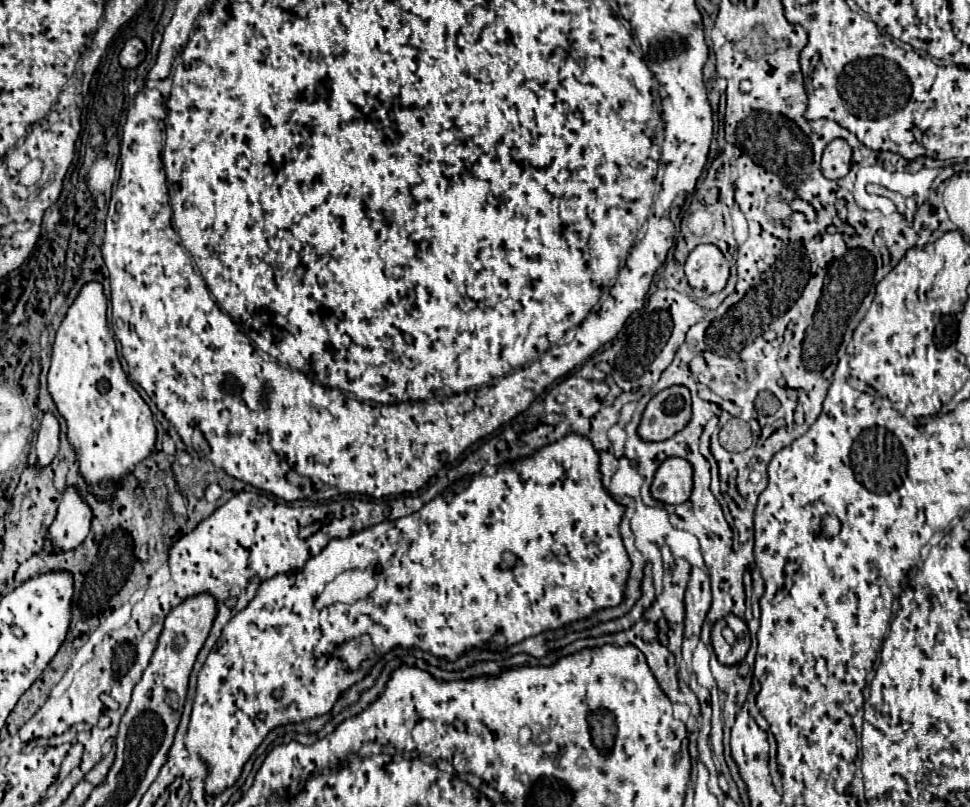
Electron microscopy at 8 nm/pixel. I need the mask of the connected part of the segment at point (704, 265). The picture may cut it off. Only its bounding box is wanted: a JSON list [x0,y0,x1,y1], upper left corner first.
[685,245,729,293]

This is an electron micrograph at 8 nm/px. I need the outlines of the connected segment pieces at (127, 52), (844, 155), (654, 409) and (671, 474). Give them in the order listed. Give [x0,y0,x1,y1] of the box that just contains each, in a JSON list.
[[119,37,145,69],[821,139,851,179],[639,387,691,441],[651,457,693,505]]

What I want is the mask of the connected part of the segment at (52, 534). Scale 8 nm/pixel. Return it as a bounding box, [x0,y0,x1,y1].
[49,487,91,553]

